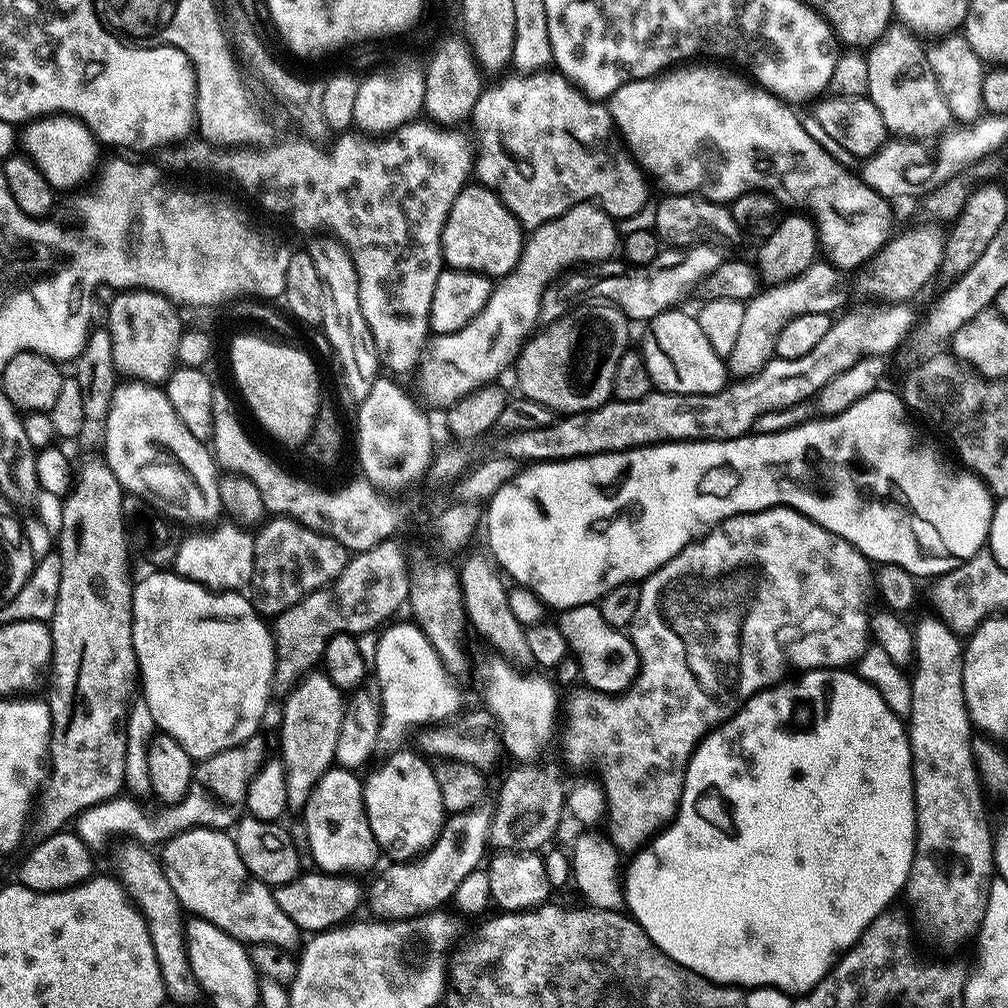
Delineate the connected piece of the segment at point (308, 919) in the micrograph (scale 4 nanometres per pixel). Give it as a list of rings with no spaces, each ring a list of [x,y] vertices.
[[[308,870],[294,877],[292,881],[274,888],[278,907],[282,914],[300,928],[301,933],[315,934],[327,932],[330,928],[343,925],[362,904],[362,888],[352,881],[348,874],[336,875],[333,872]]]

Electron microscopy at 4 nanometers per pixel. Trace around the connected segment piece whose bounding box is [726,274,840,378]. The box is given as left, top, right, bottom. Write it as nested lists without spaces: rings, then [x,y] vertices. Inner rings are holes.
[[[805,274],[787,280],[784,284],[773,284],[757,291],[744,305],[742,326],[734,348],[726,357],[726,371],[729,377],[743,378],[758,374],[766,362],[776,356],[776,339],[782,334],[782,326],[790,322],[790,318],[798,318],[798,314],[807,312],[835,313],[840,304],[840,296],[836,293],[836,280],[832,276],[812,276]]]

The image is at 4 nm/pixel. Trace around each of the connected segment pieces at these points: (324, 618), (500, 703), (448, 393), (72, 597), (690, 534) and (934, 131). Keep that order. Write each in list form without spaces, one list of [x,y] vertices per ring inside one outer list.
[[[395,539],[383,540],[370,550],[355,553],[338,579],[311,592],[290,606],[290,610],[275,617],[276,672],[272,676],[272,686],[277,693],[291,692],[298,681],[321,663],[328,640],[334,638],[334,634],[349,632],[357,637],[362,632],[376,632],[393,619],[391,616],[400,607],[403,609],[407,605],[406,552],[396,543]]]
[[[493,659],[488,668],[488,681],[484,684],[483,707],[491,712],[493,721],[498,725],[505,753],[513,756],[513,761],[534,764],[540,755],[552,744],[552,735],[558,732],[558,688],[547,675],[528,676],[527,671],[519,670],[508,661]]]
[[[585,202],[576,204],[572,208],[566,209],[561,216],[555,216],[553,220],[547,220],[545,224],[539,224],[538,227],[531,229],[527,233],[524,249],[520,251],[520,257],[516,259],[515,266],[507,276],[503,277],[493,287],[490,298],[486,302],[486,306],[482,306],[480,313],[466,326],[462,326],[462,330],[442,334],[441,336],[433,335],[429,339],[422,352],[424,377],[420,380],[420,388],[424,391],[425,402],[423,401],[423,403],[429,409],[441,408],[441,410],[447,410],[451,408],[454,402],[458,402],[466,394],[470,394],[484,384],[500,378],[496,376],[502,375],[507,368],[509,371],[515,365],[516,357],[520,355],[521,348],[524,347],[526,341],[533,335],[534,329],[537,327],[540,319],[540,303],[542,302],[543,292],[557,277],[575,269],[577,266],[613,259],[618,252],[616,227],[618,227],[617,221],[609,216],[600,207],[599,203]]]
[[[100,458],[97,460],[92,460],[89,464],[79,465],[78,471],[74,476],[74,483],[72,485],[72,491],[68,493],[67,496],[63,497],[62,504],[64,504],[64,509],[60,512],[60,532],[58,528],[58,551],[60,557],[62,558],[62,582],[58,585],[58,606],[54,606],[54,614],[52,615],[50,621],[50,627],[52,630],[52,663],[50,665],[50,676],[52,672],[52,685],[48,688],[48,696],[46,695],[46,703],[50,714],[52,715],[52,741],[48,743],[48,754],[50,757],[50,771],[46,776],[46,783],[39,793],[38,796],[38,807],[34,812],[34,823],[30,828],[30,836],[33,841],[45,840],[48,836],[53,836],[54,833],[61,830],[67,829],[69,825],[75,821],[76,817],[80,815],[81,812],[86,811],[90,806],[98,806],[102,802],[111,800],[112,797],[121,795],[122,789],[124,788],[124,771],[126,770],[126,734],[124,733],[124,723],[128,717],[129,707],[134,699],[134,693],[132,691],[137,691],[138,688],[138,669],[136,666],[136,655],[134,654],[134,642],[132,641],[132,590],[134,587],[133,581],[130,579],[128,581],[128,544],[130,548],[130,532],[124,529],[124,500],[126,501],[126,493],[124,487],[118,482],[118,478],[114,478],[114,474],[110,470],[110,466]]]
[[[877,390],[858,398],[854,406],[839,412],[837,416],[808,418],[803,423],[784,429],[778,433],[758,433],[739,436],[733,440],[682,440],[679,442],[648,442],[643,446],[632,446],[623,452],[603,452],[593,456],[579,456],[573,460],[549,460],[536,462],[525,467],[506,486],[499,488],[486,504],[486,528],[488,524],[488,548],[491,559],[506,573],[509,581],[519,587],[528,588],[549,609],[563,610],[577,608],[583,604],[596,604],[614,586],[642,582],[654,570],[658,570],[674,554],[678,554],[687,544],[705,536],[713,526],[726,518],[743,512],[761,512],[767,508],[793,508],[806,518],[818,522],[830,534],[838,534],[850,542],[870,562],[877,565],[893,564],[902,566],[911,576],[935,578],[948,572],[957,564],[974,558],[988,542],[988,531],[992,521],[994,497],[983,480],[968,471],[955,459],[948,460],[949,453],[939,448],[922,429],[916,428],[911,420],[910,409],[899,395]]]
[[[892,26],[892,27],[889,27],[889,29],[884,33],[884,35],[882,35],[875,42],[875,44],[869,47],[869,50],[867,51],[867,54],[866,54],[867,69],[869,71],[869,85],[867,87],[867,90],[868,90],[867,97],[872,101],[872,103],[875,104],[876,108],[878,108],[878,111],[880,111],[880,114],[882,115],[882,118],[884,119],[884,124],[887,128],[887,131],[891,135],[894,135],[895,137],[898,137],[899,139],[929,140],[928,138],[932,136],[936,138],[944,134],[944,132],[948,130],[952,122],[952,117],[950,115],[949,108],[939,90],[939,87],[937,85],[936,80],[933,77],[933,74],[929,70],[925,47],[924,46],[921,47],[919,43],[921,44],[921,41],[917,37],[914,37],[910,32],[908,32],[907,29],[904,29],[903,27],[900,27],[900,26]]]

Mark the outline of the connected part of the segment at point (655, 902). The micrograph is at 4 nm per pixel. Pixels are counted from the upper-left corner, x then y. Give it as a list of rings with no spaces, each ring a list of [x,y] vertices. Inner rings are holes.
[[[814,668],[797,675],[795,678],[785,679],[783,682],[767,688],[765,692],[760,692],[758,695],[749,698],[723,725],[719,736],[720,740],[716,740],[717,737],[714,736],[705,737],[701,740],[700,745],[696,747],[696,753],[692,755],[688,763],[688,773],[684,779],[680,808],[676,811],[672,823],[660,835],[653,836],[647,847],[635,853],[633,860],[636,861],[629,868],[627,865],[626,875],[623,877],[626,908],[632,919],[640,923],[642,930],[646,930],[646,934],[650,934],[650,938],[658,946],[658,950],[662,950],[674,962],[702,974],[708,980],[713,980],[715,984],[730,984],[741,990],[777,988],[789,994],[803,994],[810,991],[832,969],[833,964],[854,946],[854,942],[858,942],[858,938],[864,933],[866,926],[870,926],[870,922],[874,922],[874,918],[878,918],[884,912],[889,911],[891,904],[888,903],[895,896],[899,897],[904,891],[904,884],[908,880],[912,859],[916,853],[916,807],[914,806],[912,755],[910,754],[908,730],[905,721],[890,710],[878,690],[857,675],[855,671],[843,668]],[[748,752],[756,752],[756,756],[764,756],[764,760],[756,760],[756,764],[748,764],[748,760],[744,760],[744,756],[748,756]]]

